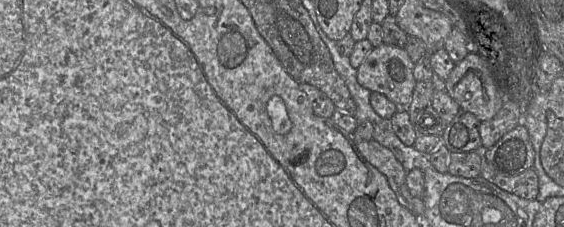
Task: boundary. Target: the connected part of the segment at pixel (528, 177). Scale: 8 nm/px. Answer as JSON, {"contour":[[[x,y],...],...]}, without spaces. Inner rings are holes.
{"contour":[[[483,159],[480,176],[500,189],[524,199],[534,200],[539,193],[538,176],[533,168],[527,169],[517,175],[507,176],[497,172]]]}

